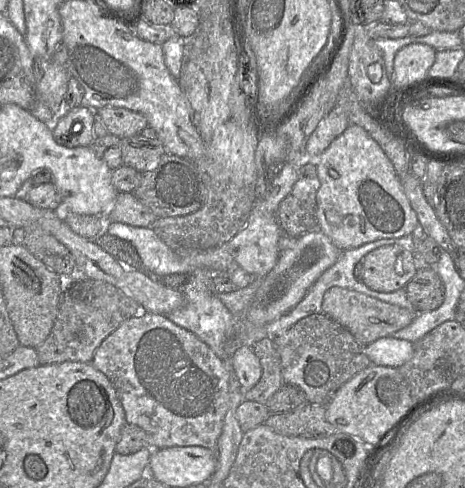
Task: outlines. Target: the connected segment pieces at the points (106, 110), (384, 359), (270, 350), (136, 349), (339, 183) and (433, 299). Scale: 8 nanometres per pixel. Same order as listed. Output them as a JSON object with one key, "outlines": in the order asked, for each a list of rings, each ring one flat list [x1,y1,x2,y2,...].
{"outlines":[[[106,106,95,112,108,132,119,138,134,136,149,126,144,115,127,108]],[[387,336,365,345,364,353,373,365,399,368,412,358,414,344]],[[268,337,255,342,251,349,260,362,262,376,252,389,244,393,244,399,265,404,284,384,280,356,274,340]],[[141,311,104,339,91,363,113,385,126,422,145,431,151,449,201,446,216,451,230,405,229,375,223,360,195,334,176,325,166,315]],[[350,124,315,159,320,182,316,194,317,229,340,250,358,248,380,239,412,237,419,231,419,221,402,188,395,169,380,145,361,126]],[[419,266,405,290,416,313,433,311,444,300,444,286,434,266]]]}

